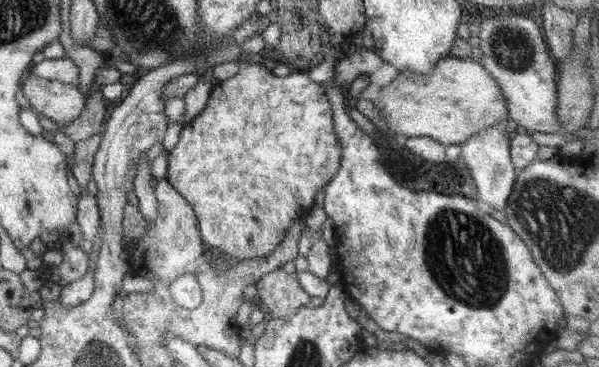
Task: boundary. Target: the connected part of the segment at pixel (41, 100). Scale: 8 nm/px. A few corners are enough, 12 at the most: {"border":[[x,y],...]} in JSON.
{"border":[[31,72],[21,90],[31,108],[66,128],[88,94]]}

